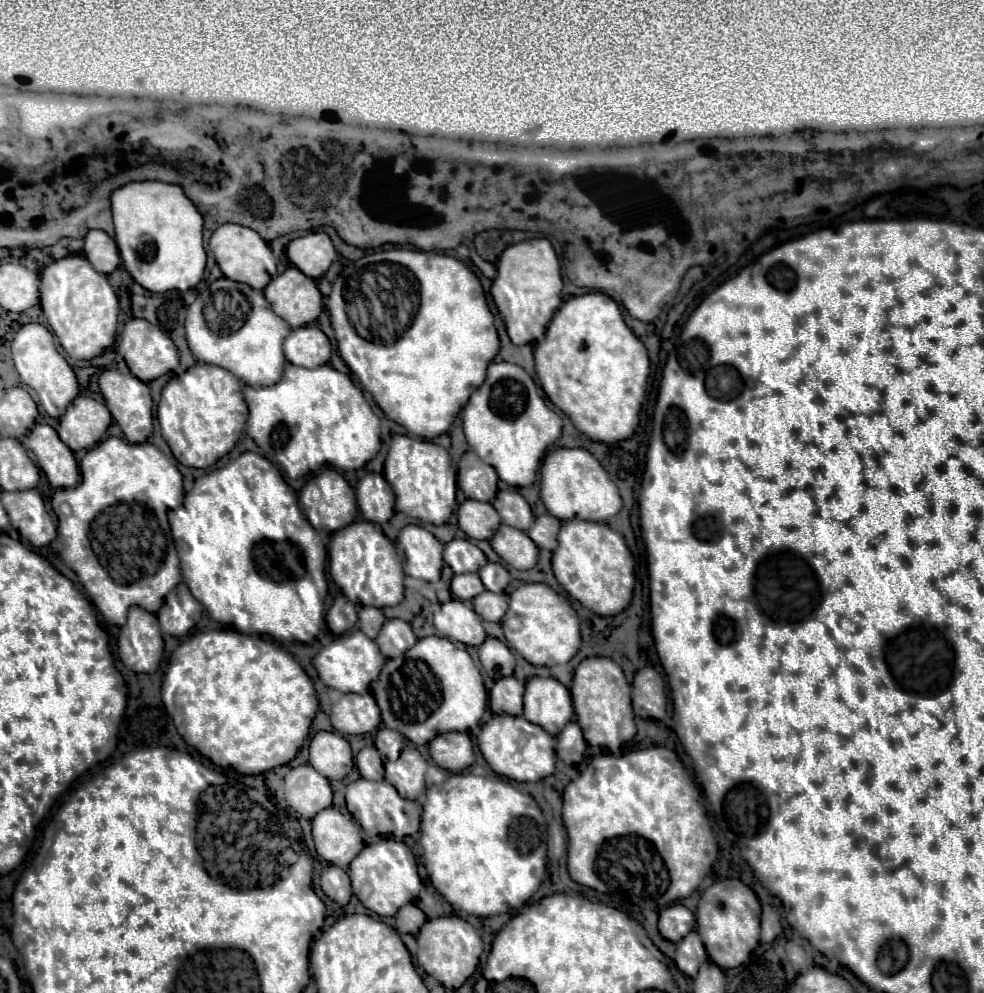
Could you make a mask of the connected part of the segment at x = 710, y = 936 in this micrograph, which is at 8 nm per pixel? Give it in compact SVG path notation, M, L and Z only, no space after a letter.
M719 880L711 884L697 906L697 932L707 948L709 958L723 970L741 966L759 944L761 904L755 892L741 880Z

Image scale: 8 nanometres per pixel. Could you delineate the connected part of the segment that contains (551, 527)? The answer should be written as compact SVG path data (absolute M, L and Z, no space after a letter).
M543 514L543 516L535 518L535 522L527 530L527 534L529 534L529 538L533 538L533 542L537 542L539 548L555 550L559 528L561 528L561 520L553 518L551 514Z

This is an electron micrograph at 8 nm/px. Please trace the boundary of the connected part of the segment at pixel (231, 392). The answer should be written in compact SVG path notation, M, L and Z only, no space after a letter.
M195 364L181 376L171 378L157 406L161 434L173 456L193 468L209 468L229 454L245 428L247 414L243 384L229 370L211 364Z

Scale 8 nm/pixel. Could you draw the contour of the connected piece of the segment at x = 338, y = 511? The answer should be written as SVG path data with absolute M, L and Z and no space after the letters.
M325 470L319 476L315 476L311 482L303 486L299 492L299 506L303 514L309 518L311 526L319 532L335 532L351 524L357 516L357 502L355 502L355 490L347 484L347 480L335 472L335 470Z

